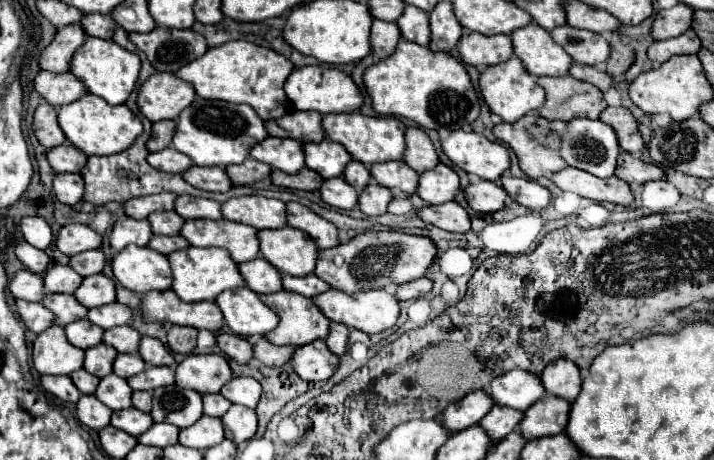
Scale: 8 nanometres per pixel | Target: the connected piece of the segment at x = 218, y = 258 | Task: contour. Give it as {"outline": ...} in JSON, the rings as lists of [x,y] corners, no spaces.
{"outline":[[[186,247],[168,255],[170,269],[172,269],[172,291],[186,303],[196,301],[212,301],[218,293],[226,289],[238,289],[244,285],[242,275],[238,273],[236,263],[224,249],[218,247]]]}

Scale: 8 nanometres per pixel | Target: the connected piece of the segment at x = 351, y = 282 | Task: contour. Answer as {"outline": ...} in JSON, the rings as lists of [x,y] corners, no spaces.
{"outline":[[[366,231],[344,245],[318,251],[314,275],[326,281],[330,287],[340,289],[344,293],[388,289],[392,285],[402,285],[422,277],[426,269],[432,265],[434,255],[436,245],[426,237],[406,235],[400,231]]]}

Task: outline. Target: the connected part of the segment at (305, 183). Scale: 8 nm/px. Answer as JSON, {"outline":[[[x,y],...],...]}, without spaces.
{"outline":[[[300,169],[294,175],[282,173],[282,171],[272,171],[270,173],[270,181],[276,187],[286,187],[286,189],[302,189],[302,191],[316,191],[318,185],[322,183],[322,177],[318,177],[318,173],[314,173],[312,169]]]}

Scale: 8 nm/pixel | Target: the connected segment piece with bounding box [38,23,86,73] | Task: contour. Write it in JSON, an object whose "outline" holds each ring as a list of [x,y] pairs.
{"outline":[[[78,23],[58,29],[54,35],[54,41],[40,53],[40,59],[38,59],[40,69],[52,71],[52,73],[68,71],[70,57],[84,43],[84,39],[86,35],[82,33],[82,27]]]}

